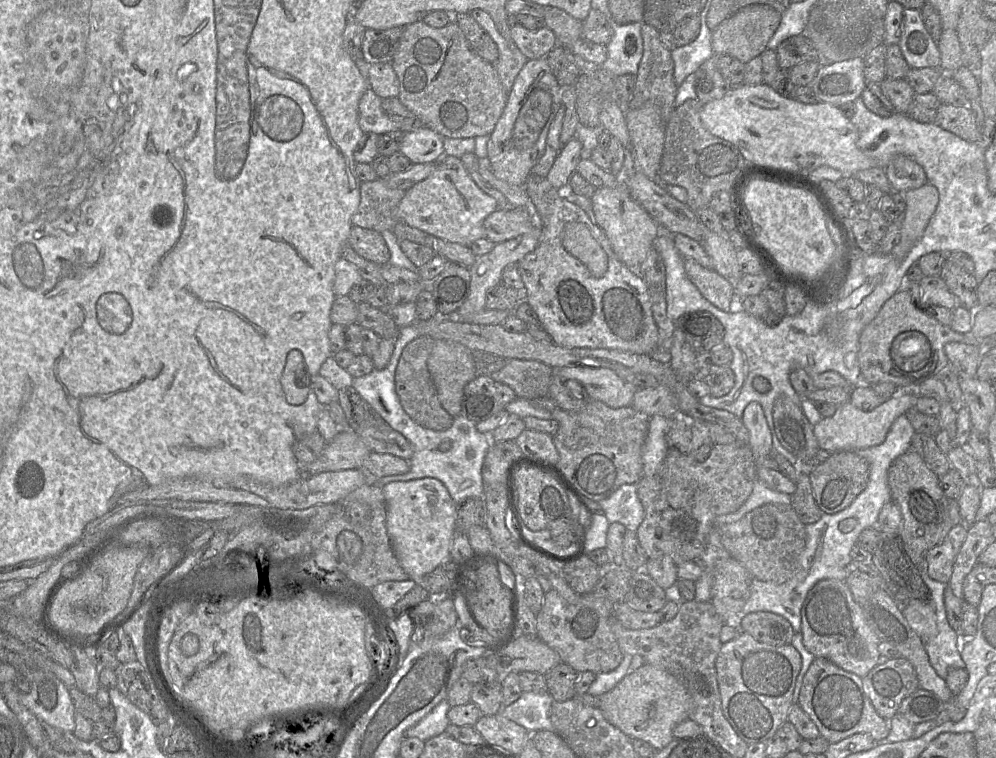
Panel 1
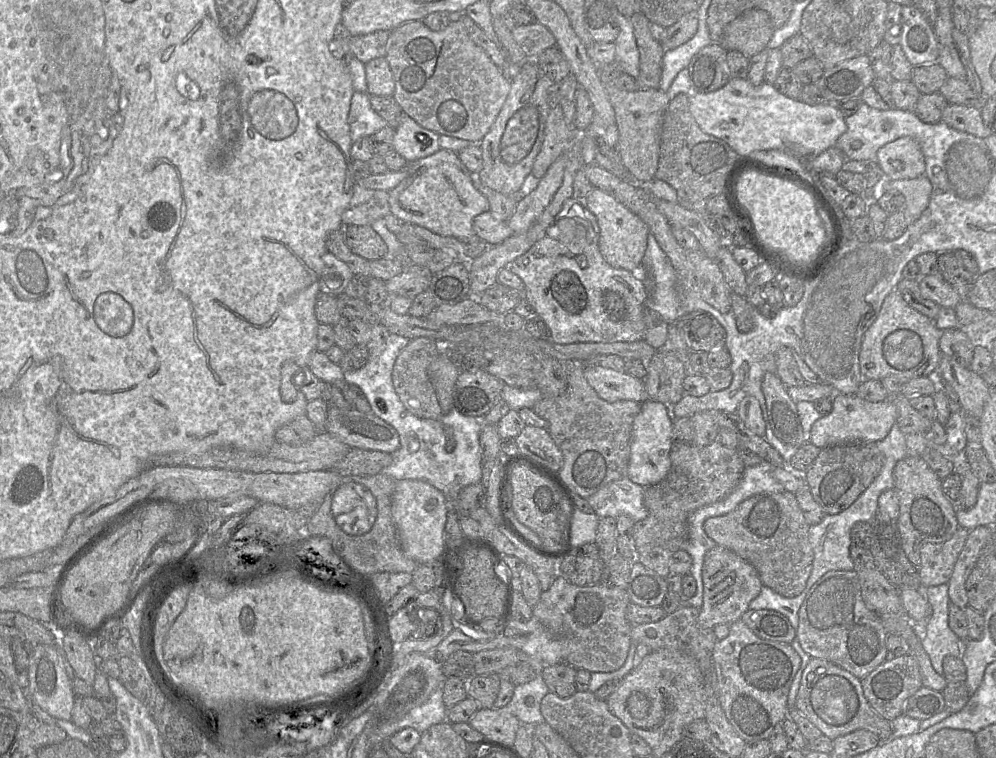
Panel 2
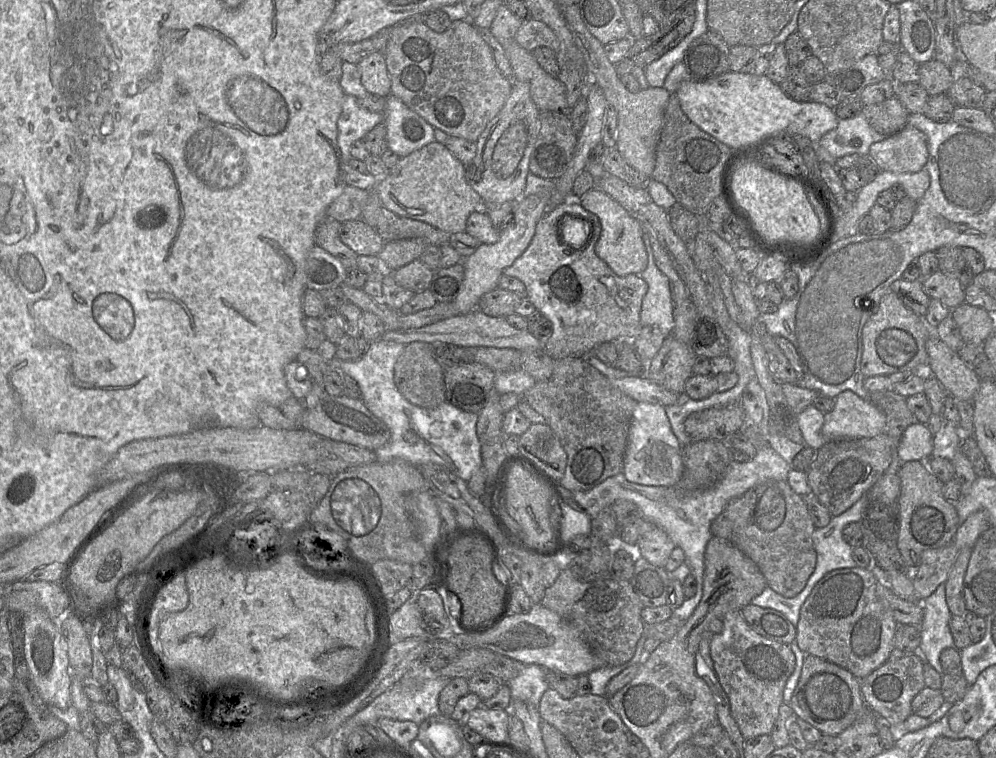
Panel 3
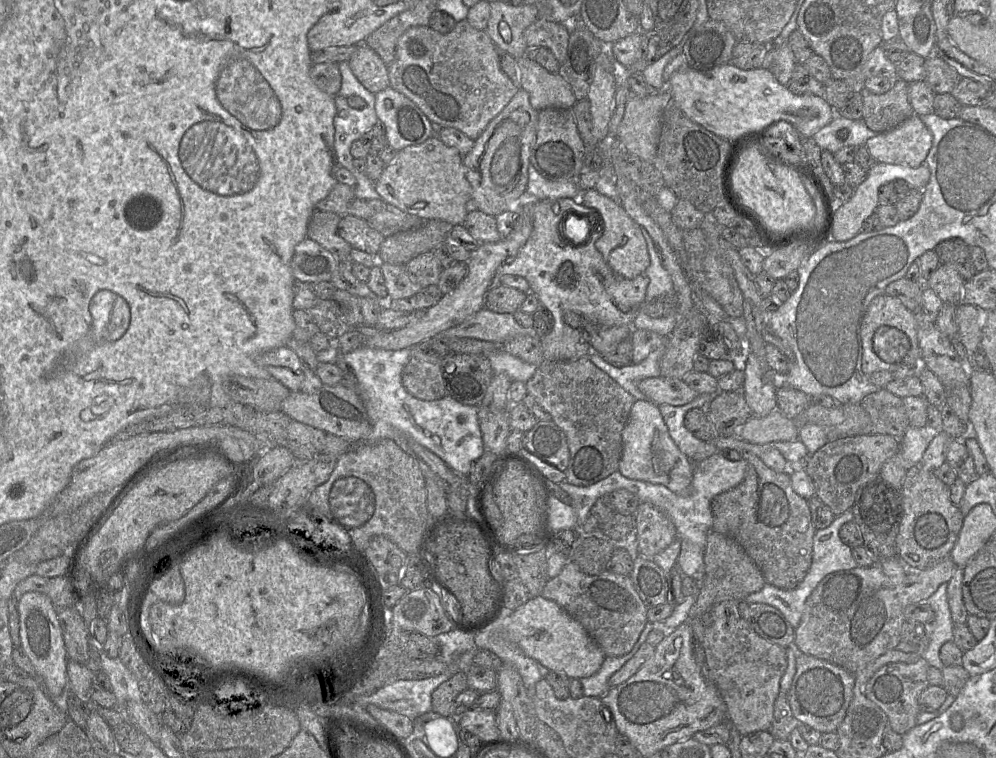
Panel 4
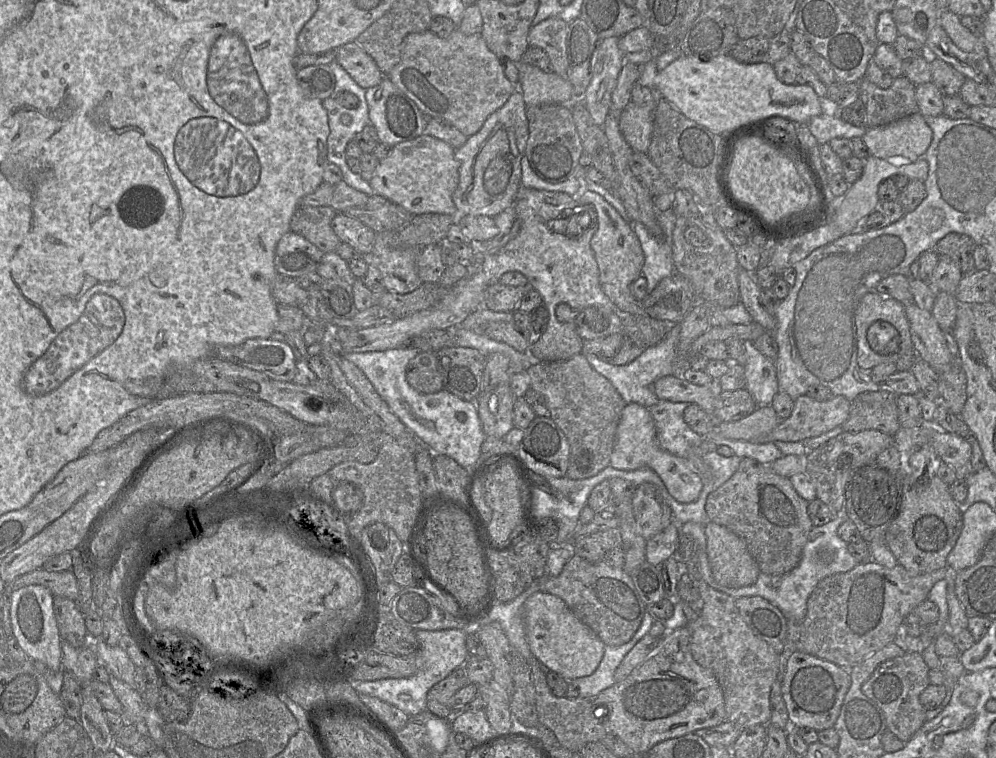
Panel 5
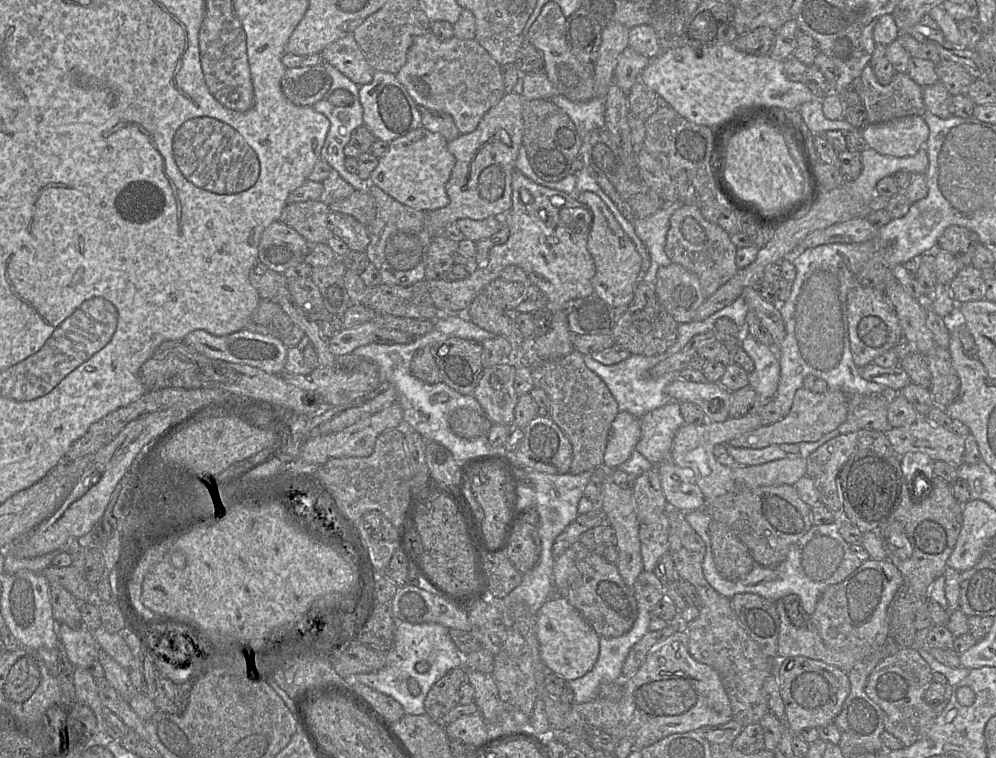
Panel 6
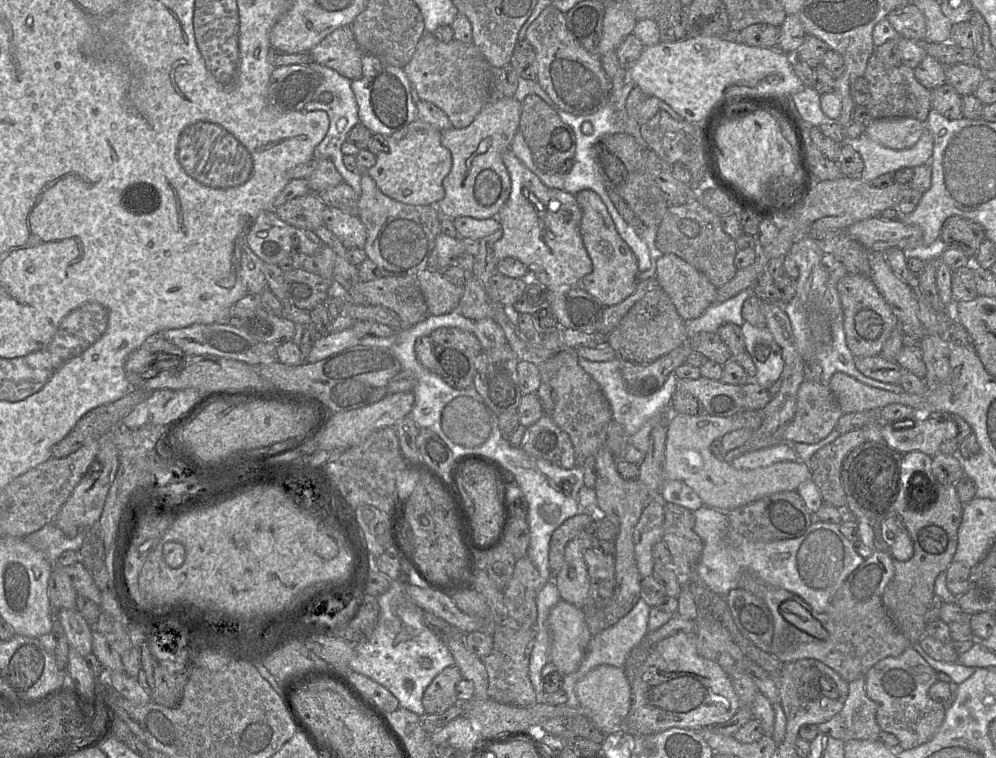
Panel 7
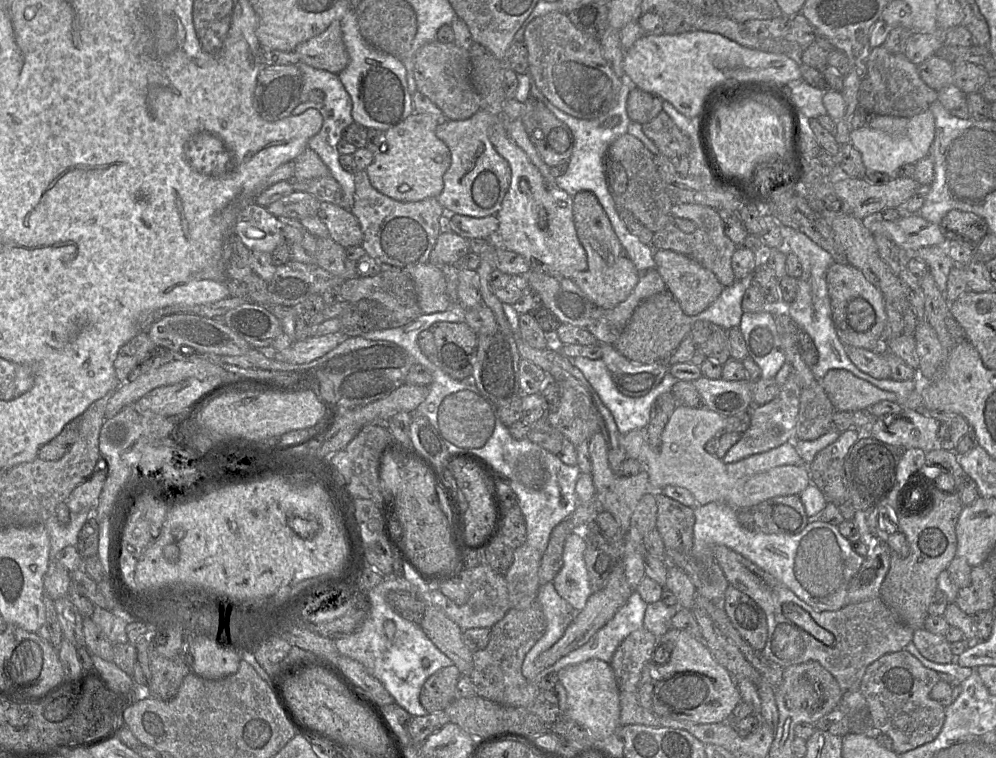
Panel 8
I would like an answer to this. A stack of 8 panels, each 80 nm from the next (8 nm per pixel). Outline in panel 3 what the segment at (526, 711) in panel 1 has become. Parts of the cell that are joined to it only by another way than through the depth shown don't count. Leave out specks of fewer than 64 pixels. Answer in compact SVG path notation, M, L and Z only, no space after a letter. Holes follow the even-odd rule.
M525 664L508 685L512 699L520 699L537 706L542 694L549 687L544 669L537 664Z

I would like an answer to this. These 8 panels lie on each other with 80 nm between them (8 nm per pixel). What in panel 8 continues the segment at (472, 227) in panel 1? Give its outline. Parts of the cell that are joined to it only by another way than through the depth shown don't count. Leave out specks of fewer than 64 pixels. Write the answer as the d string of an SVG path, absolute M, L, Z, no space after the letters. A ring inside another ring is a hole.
M414 112L385 131L385 143L365 169L371 185L380 193L400 202L416 202L437 197L443 190L443 176L451 164L448 146L436 135L437 118Z

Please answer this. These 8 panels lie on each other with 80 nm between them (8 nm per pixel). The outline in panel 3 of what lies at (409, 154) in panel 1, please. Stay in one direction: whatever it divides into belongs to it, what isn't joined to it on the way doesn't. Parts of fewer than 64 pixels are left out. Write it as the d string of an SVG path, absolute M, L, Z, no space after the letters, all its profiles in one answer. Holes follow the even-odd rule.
M392 94L386 97L382 114L388 147L400 158L436 140L435 128Z

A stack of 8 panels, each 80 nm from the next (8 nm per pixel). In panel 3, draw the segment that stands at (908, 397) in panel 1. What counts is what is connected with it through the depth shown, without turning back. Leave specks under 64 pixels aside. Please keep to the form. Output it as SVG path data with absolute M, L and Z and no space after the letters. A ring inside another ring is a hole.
M844 391L834 399L834 408L824 414L822 435L829 441L872 438L883 434L886 417L867 398Z

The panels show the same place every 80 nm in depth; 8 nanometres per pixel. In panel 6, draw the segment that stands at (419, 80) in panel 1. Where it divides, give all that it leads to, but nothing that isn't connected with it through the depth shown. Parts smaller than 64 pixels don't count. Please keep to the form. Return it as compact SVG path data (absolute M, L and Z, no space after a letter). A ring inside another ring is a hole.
M428 31L414 39L407 53L406 63L395 74L395 76L421 109L440 111L450 115L459 132L461 134L468 134L473 132L478 127L484 115L506 95L500 67L500 64L498 64L497 61L492 58L475 39L460 39L453 36L449 40L439 40L431 31Z

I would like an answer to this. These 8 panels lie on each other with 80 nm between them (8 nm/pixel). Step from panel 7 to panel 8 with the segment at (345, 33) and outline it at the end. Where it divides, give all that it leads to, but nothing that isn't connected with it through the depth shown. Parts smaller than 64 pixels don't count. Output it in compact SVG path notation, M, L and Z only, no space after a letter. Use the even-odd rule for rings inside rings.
M334 20L321 34L299 44L294 52L302 63L339 74L349 62L340 20Z

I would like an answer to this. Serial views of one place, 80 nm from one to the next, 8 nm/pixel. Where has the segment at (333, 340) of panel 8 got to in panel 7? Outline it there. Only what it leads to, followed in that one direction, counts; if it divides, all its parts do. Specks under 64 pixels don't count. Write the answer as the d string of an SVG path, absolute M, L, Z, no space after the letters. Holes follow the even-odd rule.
M353 328L335 333L325 333L314 342L314 345L304 362L315 363L349 347L359 344L362 335Z

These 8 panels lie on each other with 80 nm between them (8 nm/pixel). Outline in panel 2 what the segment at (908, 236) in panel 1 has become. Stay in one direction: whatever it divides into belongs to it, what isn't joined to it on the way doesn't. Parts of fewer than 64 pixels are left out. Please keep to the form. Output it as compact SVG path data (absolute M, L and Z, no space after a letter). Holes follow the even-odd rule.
M924 174L918 178L907 180L891 180L882 175L882 179L872 190L870 202L876 202L880 193L897 191L905 197L904 213L906 213L907 227L918 220L927 208L932 192L932 186Z

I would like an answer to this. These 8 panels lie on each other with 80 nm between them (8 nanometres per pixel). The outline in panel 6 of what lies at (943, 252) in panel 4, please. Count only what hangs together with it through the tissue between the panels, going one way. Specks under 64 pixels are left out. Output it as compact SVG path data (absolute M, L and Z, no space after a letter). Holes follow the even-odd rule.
M960 225L948 226L937 241L941 250L952 253L963 266L972 264L975 251L980 243L975 231Z

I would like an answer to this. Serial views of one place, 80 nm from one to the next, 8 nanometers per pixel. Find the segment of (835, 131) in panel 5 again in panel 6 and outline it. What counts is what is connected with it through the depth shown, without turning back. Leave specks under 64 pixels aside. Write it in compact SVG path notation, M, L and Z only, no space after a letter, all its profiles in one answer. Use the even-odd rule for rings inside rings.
M813 98L811 101L803 103L799 106L798 111L806 126L814 135L822 135L829 130L853 132L857 129L845 119L827 119L822 110L821 99Z

